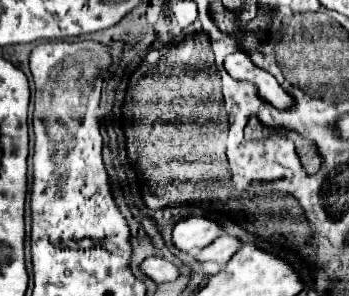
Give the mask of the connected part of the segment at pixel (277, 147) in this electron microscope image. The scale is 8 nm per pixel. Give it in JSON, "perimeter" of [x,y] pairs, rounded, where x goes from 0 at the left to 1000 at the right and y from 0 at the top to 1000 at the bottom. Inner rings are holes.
{"perimeter":[[[756,419],[777,439],[777,453],[754,473],[736,480],[702,480],[696,473],[696,432],[691,439],[656,439],[650,453],[650,500],[645,500],[645,527],[656,547],[656,581],[662,581],[662,615],[679,642],[702,642],[708,622],[719,622],[725,608],[799,608],[799,601],[822,601],[834,608],[834,595],[857,595],[857,574],[874,574],[868,554],[857,547],[857,527],[845,514],[840,480],[805,446],[805,439],[779,439],[785,426]],[[668,500],[668,514],[656,514]]]}

